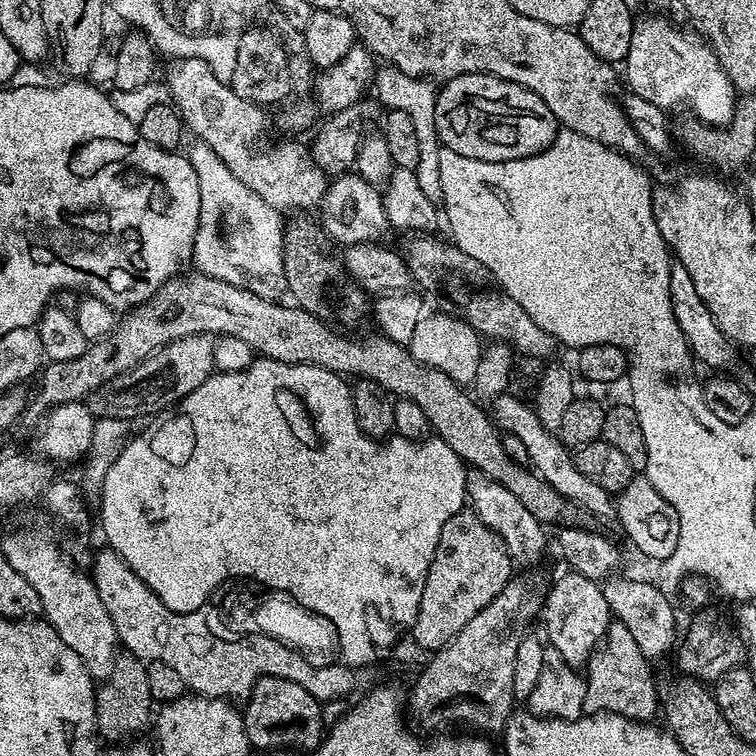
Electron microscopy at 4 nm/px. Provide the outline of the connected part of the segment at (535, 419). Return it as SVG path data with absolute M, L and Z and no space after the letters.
M500 395L490 402L490 415L496 427L503 430L507 435L522 438L522 443L526 445L528 464L531 465L541 480L544 480L550 486L554 486L554 490L558 490L558 494L562 494L568 500L582 506L588 511L589 517L596 519L597 516L600 520L615 521L617 519L616 501L613 493L606 491L602 486L598 486L598 482L590 482L590 478L586 478L582 474L582 470L578 470L576 457L570 451L568 445L562 444L559 435L554 434L552 430L547 429L542 424L535 407L529 401L527 404L526 401L510 395Z

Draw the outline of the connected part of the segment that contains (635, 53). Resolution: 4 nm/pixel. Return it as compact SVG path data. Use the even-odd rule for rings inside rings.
M648 16L635 21L630 50L622 61L622 76L628 79L631 95L646 98L665 110L689 108L701 124L727 125L731 120L738 93L732 87L726 70L720 64L713 45L705 42L695 31L683 32L660 16ZM700 39L700 40L699 40Z

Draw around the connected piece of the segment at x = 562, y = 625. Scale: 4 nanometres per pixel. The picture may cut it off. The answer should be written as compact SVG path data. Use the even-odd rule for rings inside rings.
M564 570L564 573L553 582L552 589L549 592L547 589L542 600L539 619L544 620L544 632L548 635L547 643L558 650L558 654L562 654L562 658L566 658L566 662L573 666L587 665L593 652L600 647L600 641L603 640L606 630L614 622L612 611L604 597L603 587L597 581L586 578L586 574L571 570Z

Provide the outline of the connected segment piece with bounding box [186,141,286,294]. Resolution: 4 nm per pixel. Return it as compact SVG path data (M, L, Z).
M197 141L193 145L186 155L198 177L200 224L192 243L191 258L191 263L196 266L195 271L201 275L216 278L218 281L232 284L239 281L238 266L230 256L219 226L226 208L239 205L242 208L240 214L243 220L250 224L250 232L253 235L248 244L256 251L257 260L264 262L262 284L270 291L267 293L276 294L272 292L276 292L280 288L282 290L285 287L284 269L281 267L284 261L284 226L286 223L283 213L250 192L248 187L242 186L230 174L229 167L214 154L214 150L206 143Z

